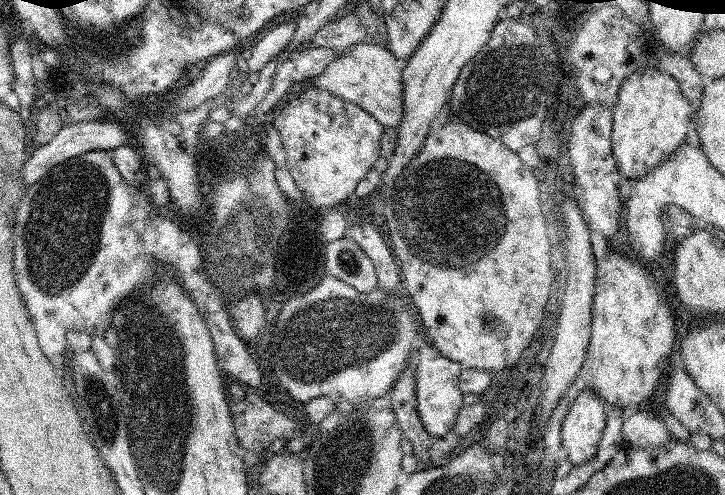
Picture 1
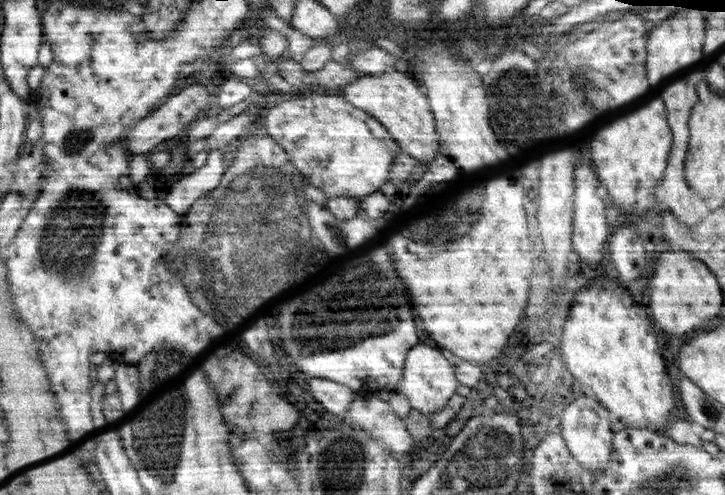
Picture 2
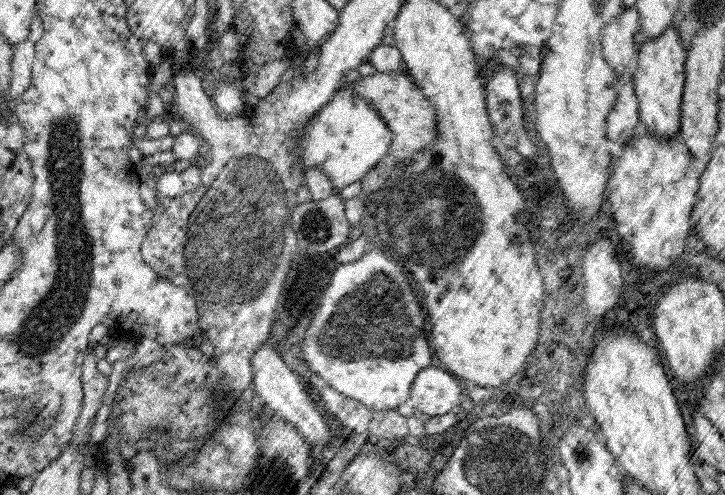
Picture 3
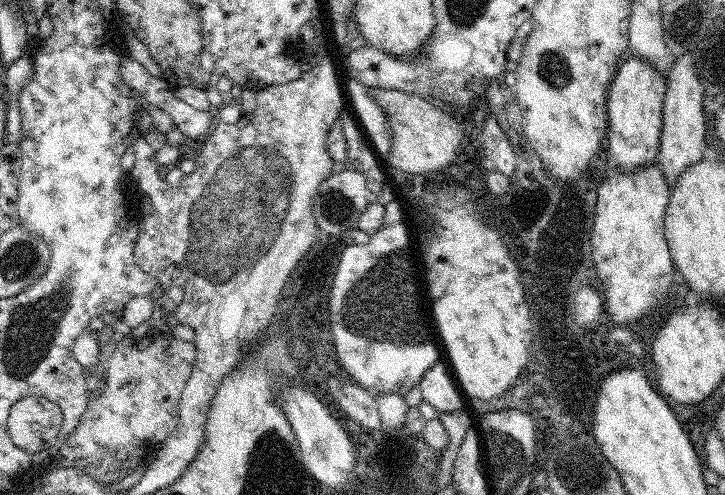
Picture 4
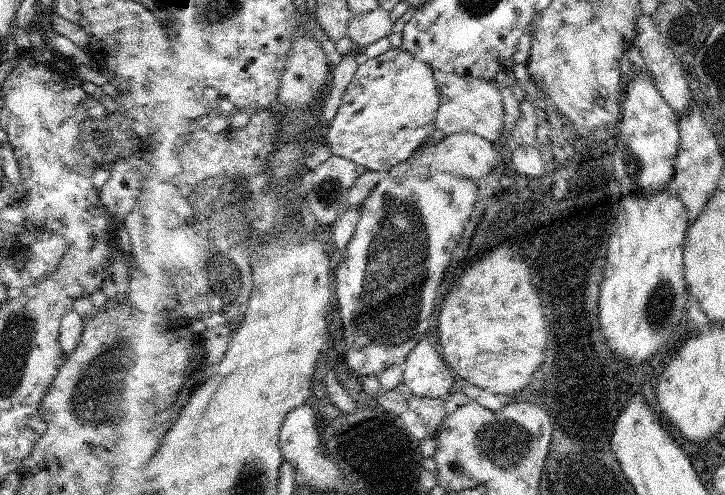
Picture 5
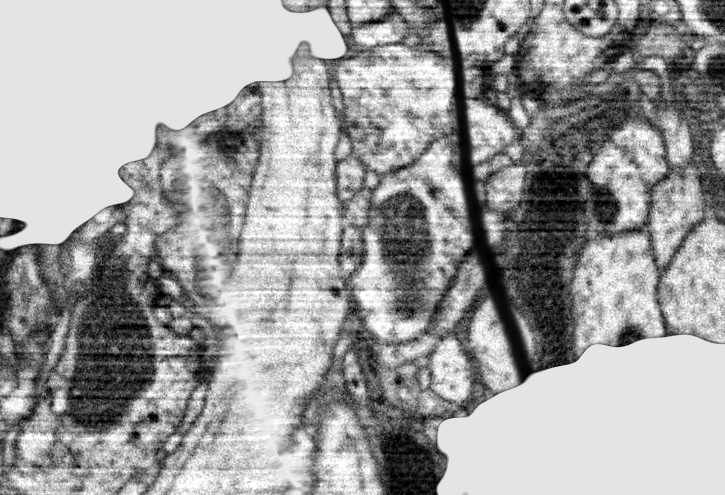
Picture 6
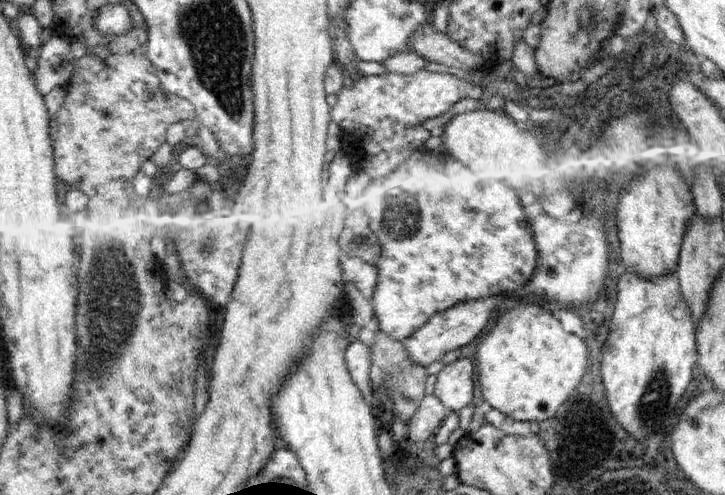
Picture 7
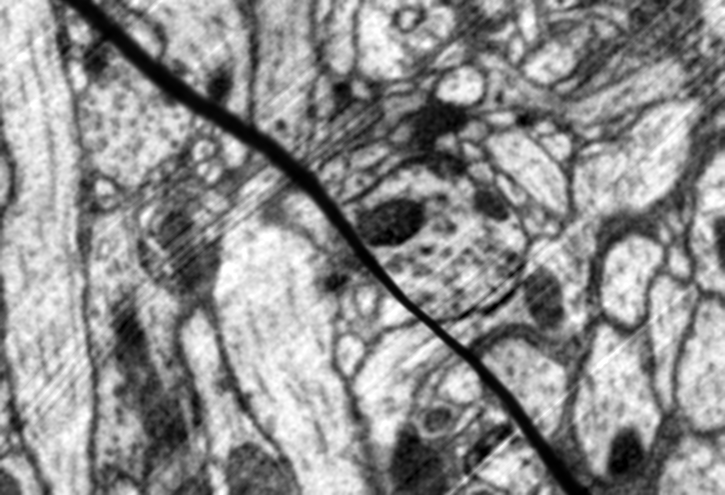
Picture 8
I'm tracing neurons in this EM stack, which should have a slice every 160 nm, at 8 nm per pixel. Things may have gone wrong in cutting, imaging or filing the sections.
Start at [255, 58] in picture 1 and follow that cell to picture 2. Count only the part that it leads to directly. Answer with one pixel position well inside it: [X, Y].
[309, 18]

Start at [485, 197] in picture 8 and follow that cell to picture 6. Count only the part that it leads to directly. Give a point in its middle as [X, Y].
[426, 216]

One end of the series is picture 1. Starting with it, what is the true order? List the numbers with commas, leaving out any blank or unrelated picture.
1, 2, 3, 4, 5, 6, 7, 8

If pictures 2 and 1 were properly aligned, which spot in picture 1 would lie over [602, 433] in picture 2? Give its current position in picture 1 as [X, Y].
[596, 453]

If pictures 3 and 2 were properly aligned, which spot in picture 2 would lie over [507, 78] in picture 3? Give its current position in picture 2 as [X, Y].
[517, 94]

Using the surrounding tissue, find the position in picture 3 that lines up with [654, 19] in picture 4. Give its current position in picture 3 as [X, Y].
[663, 24]

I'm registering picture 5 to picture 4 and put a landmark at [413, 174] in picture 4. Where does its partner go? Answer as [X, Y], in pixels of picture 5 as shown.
[438, 134]

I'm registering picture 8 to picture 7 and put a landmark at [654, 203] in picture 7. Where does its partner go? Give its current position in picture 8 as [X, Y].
[622, 221]

